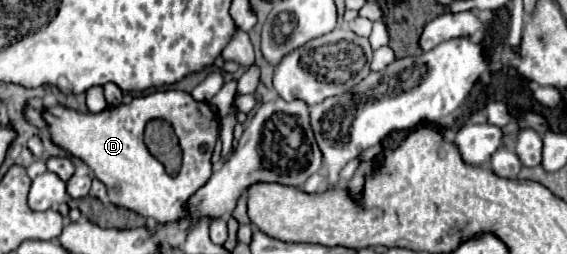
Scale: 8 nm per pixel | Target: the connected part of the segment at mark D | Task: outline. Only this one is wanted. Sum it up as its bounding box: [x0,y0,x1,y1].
[44,90,220,224]

